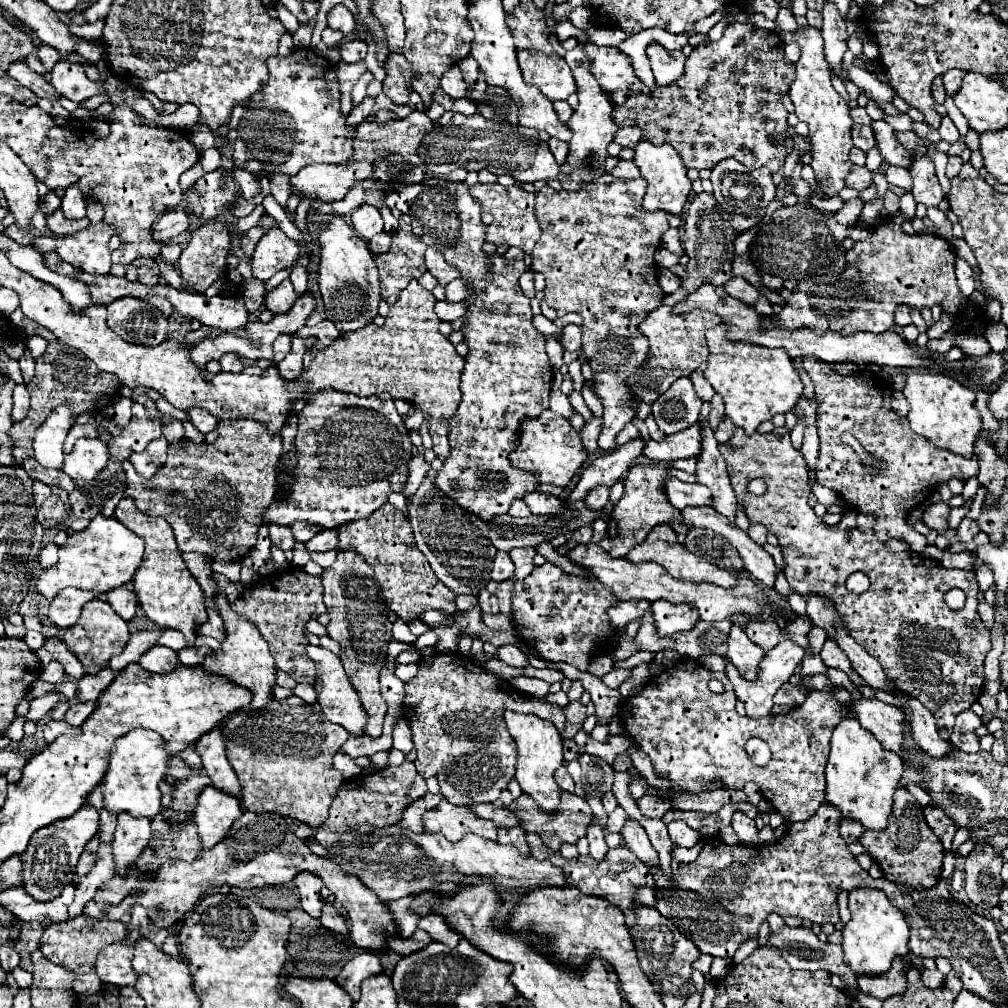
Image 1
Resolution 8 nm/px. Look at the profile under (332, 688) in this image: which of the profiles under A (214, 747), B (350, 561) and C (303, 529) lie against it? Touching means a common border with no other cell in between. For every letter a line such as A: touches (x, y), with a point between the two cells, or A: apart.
A: apart
B: touches (355, 691)
C: apart

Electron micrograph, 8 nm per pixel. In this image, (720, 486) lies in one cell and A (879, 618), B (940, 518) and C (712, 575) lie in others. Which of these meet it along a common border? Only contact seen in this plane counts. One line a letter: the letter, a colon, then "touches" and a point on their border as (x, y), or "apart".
A: touches (728, 474)
B: apart
C: apart

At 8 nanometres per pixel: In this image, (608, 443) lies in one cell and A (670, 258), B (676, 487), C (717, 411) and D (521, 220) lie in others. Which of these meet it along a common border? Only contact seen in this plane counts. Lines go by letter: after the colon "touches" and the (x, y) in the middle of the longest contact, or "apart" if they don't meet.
A: touches (654, 259)
B: apart
C: apart
D: touches (538, 224)

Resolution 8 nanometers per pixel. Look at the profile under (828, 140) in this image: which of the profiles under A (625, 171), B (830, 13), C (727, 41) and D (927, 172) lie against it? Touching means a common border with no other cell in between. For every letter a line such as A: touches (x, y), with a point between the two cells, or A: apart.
A: apart
B: touches (823, 49)
C: touches (793, 78)
D: apart

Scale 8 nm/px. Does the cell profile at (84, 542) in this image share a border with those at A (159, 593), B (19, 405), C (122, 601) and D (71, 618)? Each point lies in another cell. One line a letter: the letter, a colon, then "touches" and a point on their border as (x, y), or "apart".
A: touches (138, 536)
B: apart
C: touches (116, 587)
D: touches (73, 587)

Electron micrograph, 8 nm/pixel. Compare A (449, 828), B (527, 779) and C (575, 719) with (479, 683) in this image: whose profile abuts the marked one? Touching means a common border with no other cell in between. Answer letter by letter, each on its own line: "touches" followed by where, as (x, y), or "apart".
A: touches (454, 803)
B: touches (512, 736)
C: touches (565, 720)

